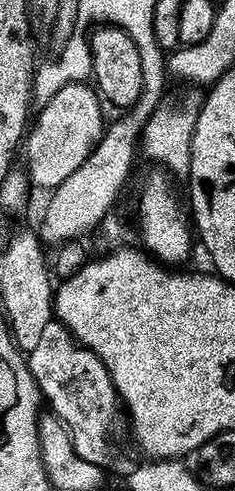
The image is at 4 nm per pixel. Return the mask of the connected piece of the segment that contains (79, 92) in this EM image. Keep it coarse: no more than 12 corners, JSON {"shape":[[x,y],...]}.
{"shape":[[65,84],[25,134],[32,187],[57,187],[104,133],[99,90]]}

